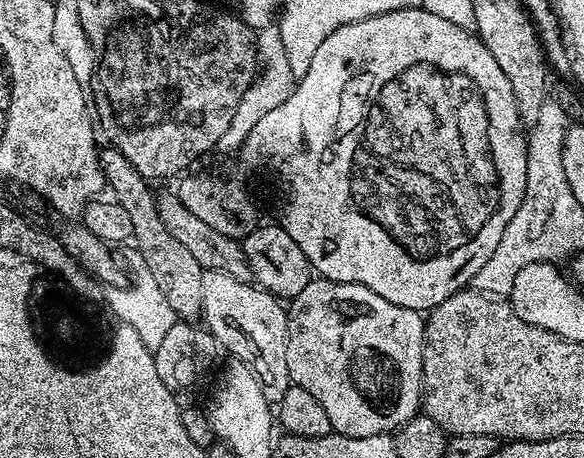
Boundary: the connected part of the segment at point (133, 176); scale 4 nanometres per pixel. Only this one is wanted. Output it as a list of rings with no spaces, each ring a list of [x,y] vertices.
[[[105,146],[100,151],[100,165],[110,191],[112,187],[111,194],[115,202],[120,203],[122,209],[130,213],[130,221],[134,221],[135,250],[140,251],[145,258],[151,276],[174,309],[177,320],[199,320],[202,315],[202,277],[205,270],[198,265],[198,261],[194,261],[190,249],[185,249],[162,221],[157,192],[154,193],[148,188],[151,187],[149,180],[143,179],[138,169],[134,169],[134,165],[115,146]]]

